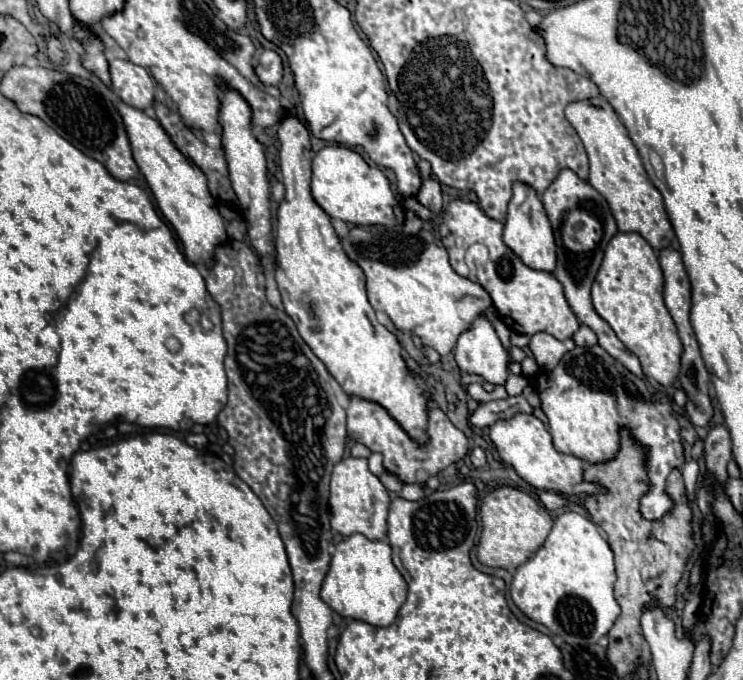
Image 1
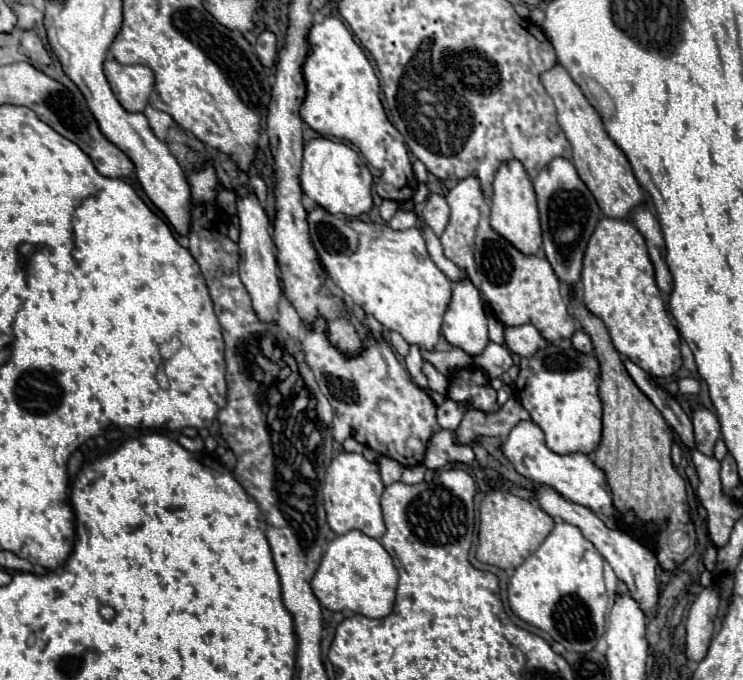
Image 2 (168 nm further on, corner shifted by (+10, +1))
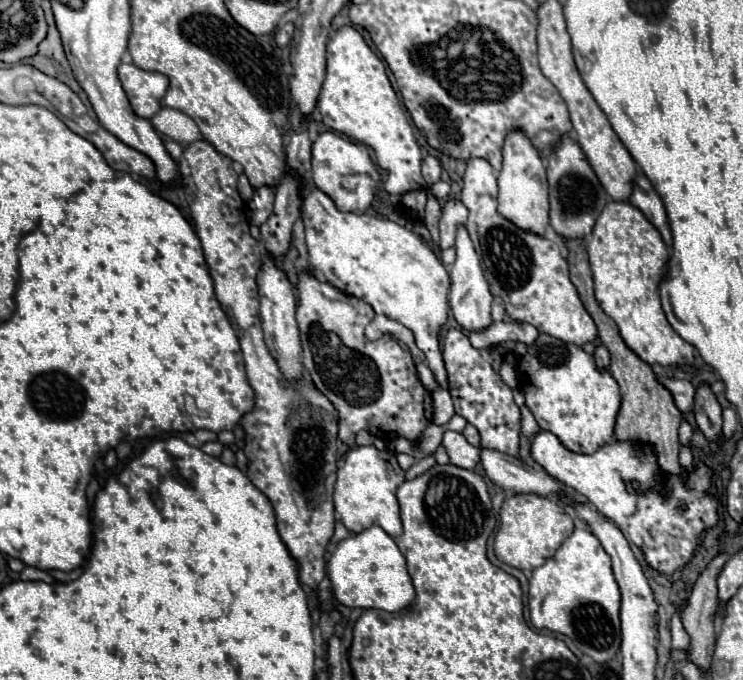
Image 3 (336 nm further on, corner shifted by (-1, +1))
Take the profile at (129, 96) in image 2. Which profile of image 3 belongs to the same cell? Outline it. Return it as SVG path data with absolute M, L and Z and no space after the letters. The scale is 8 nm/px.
M119 65L119 79L133 111L139 117L151 119L161 109L161 99L169 85L169 79L165 75L145 71L135 65Z

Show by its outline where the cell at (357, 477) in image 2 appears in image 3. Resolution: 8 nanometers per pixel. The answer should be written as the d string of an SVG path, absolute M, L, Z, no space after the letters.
M373 445L353 447L345 457L345 465L337 471L337 483L333 493L336 518L351 533L359 533L371 525L379 525L391 537L401 535L403 525L395 491L403 481L405 481L405 471L399 469L395 453L379 451Z

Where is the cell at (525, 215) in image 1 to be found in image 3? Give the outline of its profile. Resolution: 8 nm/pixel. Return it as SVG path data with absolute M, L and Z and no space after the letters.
M521 129L507 133L503 143L503 167L499 171L499 213L515 223L517 227L543 235L549 225L549 197L547 197L547 177L543 159Z

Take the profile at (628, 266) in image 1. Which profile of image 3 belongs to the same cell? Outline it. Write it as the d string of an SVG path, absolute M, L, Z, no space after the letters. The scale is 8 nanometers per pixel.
M609 201L603 213L597 217L591 235L587 237L587 253L595 281L595 297L601 303L601 309L617 323L619 333L627 347L637 353L649 365L683 365L693 361L695 347L681 339L669 325L661 301L659 301L659 279L665 275L669 251L661 239L661 233L647 221L647 217L633 207L629 201Z

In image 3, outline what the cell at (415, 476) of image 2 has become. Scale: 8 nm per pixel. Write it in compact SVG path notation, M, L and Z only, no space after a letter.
M431 455L431 457L423 457L421 461L413 463L411 469L407 469L407 479L415 479L415 477L419 477L419 475L425 473L433 463L435 463L435 457L433 457L433 455Z

